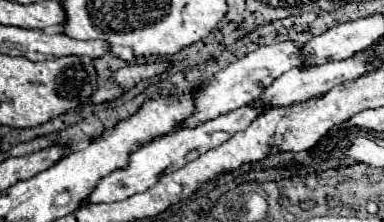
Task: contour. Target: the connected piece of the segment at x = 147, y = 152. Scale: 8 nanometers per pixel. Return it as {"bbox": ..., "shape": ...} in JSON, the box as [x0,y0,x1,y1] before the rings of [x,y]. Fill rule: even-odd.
{"bbox":[88,104,266,202],"shape":[[[246,104],[244,108],[236,108],[232,112],[226,112],[224,116],[206,120],[204,124],[198,124],[196,128],[180,128],[172,134],[166,134],[166,136],[152,140],[150,144],[138,148],[130,156],[128,168],[116,170],[116,172],[108,174],[106,178],[102,178],[100,184],[96,186],[96,190],[92,192],[92,196],[88,198],[88,202],[118,202],[118,200],[124,200],[132,194],[138,194],[138,192],[152,188],[152,184],[156,184],[156,180],[164,172],[174,172],[174,170],[182,168],[184,164],[196,160],[196,156],[202,156],[204,152],[218,148],[220,144],[230,140],[236,132],[248,128],[248,124],[252,124],[252,120],[256,120],[264,110],[266,110],[264,104]]]}

